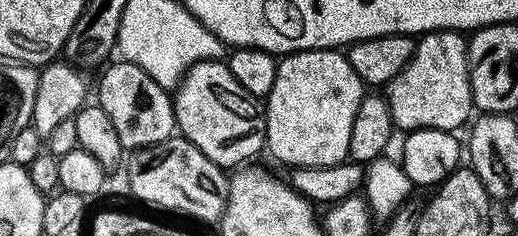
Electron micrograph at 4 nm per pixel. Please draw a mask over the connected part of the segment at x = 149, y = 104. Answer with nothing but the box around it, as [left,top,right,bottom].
[96,60,176,151]

